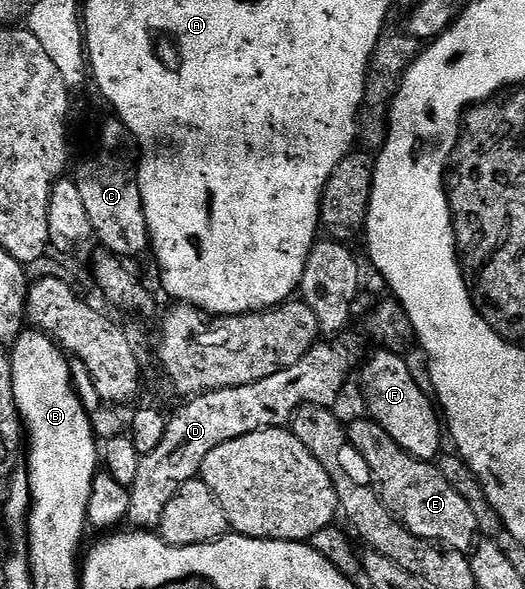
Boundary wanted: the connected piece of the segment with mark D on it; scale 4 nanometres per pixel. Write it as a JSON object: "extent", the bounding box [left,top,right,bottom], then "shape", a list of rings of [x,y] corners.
{"extent":[128,342,357,530],"shape":[[[318,342],[295,366],[281,368],[279,374],[271,374],[271,378],[238,388],[204,392],[182,403],[185,405],[168,417],[163,442],[141,456],[135,482],[128,488],[131,494],[128,523],[137,530],[160,529],[167,502],[179,494],[185,483],[200,477],[203,458],[207,458],[215,446],[243,438],[243,434],[284,428],[305,404],[332,409],[356,364],[357,352],[351,345]]]}

